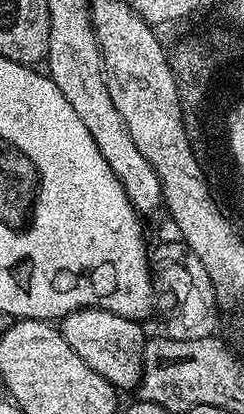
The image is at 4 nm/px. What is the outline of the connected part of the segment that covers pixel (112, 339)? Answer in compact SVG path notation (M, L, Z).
M102 307L76 309L65 315L60 321L60 330L64 341L68 341L68 346L80 356L80 361L84 361L84 365L96 369L96 373L100 373L100 377L104 377L122 393L125 391L133 392L141 381L142 362L148 340L147 333L142 332L142 327L143 324L139 320L120 317L116 313L108 313Z

